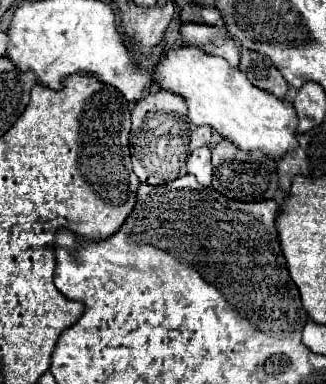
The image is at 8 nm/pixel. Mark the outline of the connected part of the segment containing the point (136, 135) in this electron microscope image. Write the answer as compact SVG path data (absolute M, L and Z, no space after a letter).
M159 90L151 92L145 98L135 102L135 108L131 110L131 160L133 160L133 172L137 178L145 184L167 184L171 180L177 180L185 174L185 162L191 150L197 146L205 146L211 142L211 128L209 126L195 126L185 120L187 116L187 104L185 98L179 95Z

